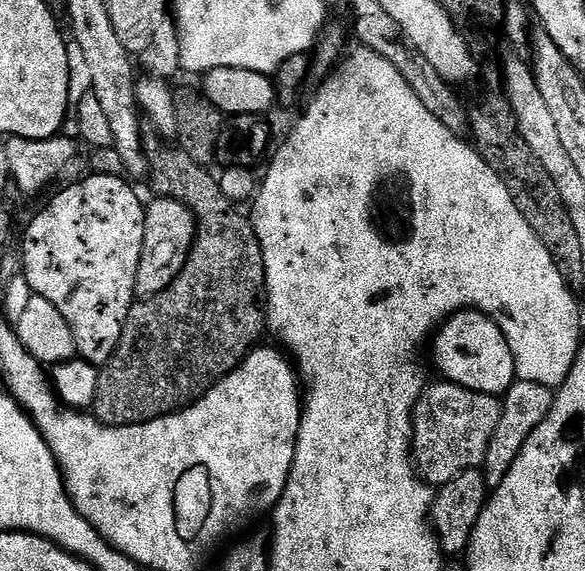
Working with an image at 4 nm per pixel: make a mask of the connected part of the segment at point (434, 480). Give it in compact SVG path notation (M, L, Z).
M439 380L436 386L428 385L417 400L415 415L411 417L413 465L419 477L428 486L438 488L449 484L449 480L461 472L482 467L489 452L489 440L493 440L493 432L497 432L497 424L501 424L502 411L503 403L496 395L473 392L446 380Z

